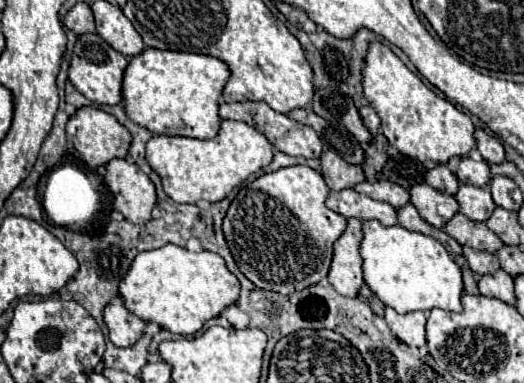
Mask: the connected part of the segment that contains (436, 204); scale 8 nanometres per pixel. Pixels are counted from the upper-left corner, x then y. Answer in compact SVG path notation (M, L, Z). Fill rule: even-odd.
M427 183L413 185L409 189L409 193L411 193L411 203L417 207L421 217L437 229L443 229L447 225L447 221L455 213L459 213L459 205L457 205L455 197L439 193L437 189L429 187Z

